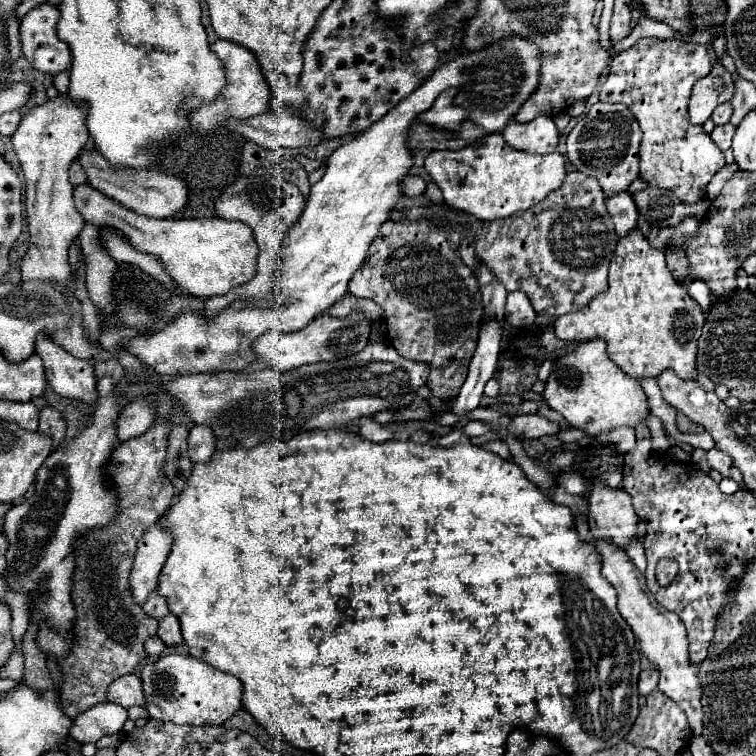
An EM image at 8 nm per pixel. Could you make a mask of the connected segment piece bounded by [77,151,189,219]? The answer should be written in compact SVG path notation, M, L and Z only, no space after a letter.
M81 151L77 157L77 163L87 173L89 185L93 185L95 189L103 191L105 195L117 199L127 209L131 209L139 215L147 215L153 219L167 219L167 217L181 213L189 203L187 183L175 175L165 175L159 171L115 171L97 151Z

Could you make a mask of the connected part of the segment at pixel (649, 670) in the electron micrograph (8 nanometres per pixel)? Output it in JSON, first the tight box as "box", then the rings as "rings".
{"box":[639,667,659,695],"rings":[[[645,667],[639,675],[639,693],[641,695],[649,695],[655,687],[657,687],[657,681],[659,681],[659,671],[657,667]]]}

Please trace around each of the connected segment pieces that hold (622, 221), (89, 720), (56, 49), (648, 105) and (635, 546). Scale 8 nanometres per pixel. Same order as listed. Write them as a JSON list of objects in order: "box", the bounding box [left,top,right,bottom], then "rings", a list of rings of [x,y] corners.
[{"box":[605,193,637,235],"rings":[[[631,193],[613,195],[613,199],[605,199],[605,203],[609,215],[613,217],[617,235],[627,235],[631,229],[637,227],[637,207]]]},{"box":[71,703,127,743],"rings":[[[101,703],[75,717],[71,737],[79,743],[97,743],[105,735],[119,733],[127,721],[127,709],[117,703]]]},{"box":[19,3,71,75],"rings":[[[51,3],[37,5],[19,21],[23,55],[35,69],[47,75],[71,67],[71,51],[69,45],[57,37],[57,21],[59,7]]]},{"box":[599,37,725,205],"rings":[[[645,37],[639,39],[633,47],[627,51],[617,53],[609,63],[609,75],[599,91],[599,99],[607,103],[625,103],[635,119],[639,121],[639,127],[643,131],[639,157],[641,157],[641,179],[645,179],[649,185],[663,187],[667,191],[673,191],[685,205],[695,205],[701,199],[705,199],[705,187],[711,181],[711,177],[725,167],[723,151],[711,141],[709,133],[703,131],[701,125],[693,125],[689,121],[687,105],[691,97],[691,87],[705,77],[711,71],[713,63],[707,55],[705,45],[687,43],[683,39],[655,39]]]},{"box":[625,539,645,571],"rings":[[[637,539],[637,543],[629,543],[629,547],[625,547],[625,553],[631,557],[631,561],[639,567],[639,571],[645,571],[645,549],[641,539]]]}]

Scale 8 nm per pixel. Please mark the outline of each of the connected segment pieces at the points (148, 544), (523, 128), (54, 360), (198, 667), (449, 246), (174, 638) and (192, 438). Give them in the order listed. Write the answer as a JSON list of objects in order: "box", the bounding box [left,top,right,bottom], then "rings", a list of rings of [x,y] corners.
[{"box":[129,523,171,605],"rings":[[[155,523],[147,529],[147,533],[137,543],[137,553],[133,559],[133,567],[129,573],[129,585],[133,593],[133,601],[143,605],[145,599],[157,589],[159,571],[167,559],[171,547],[169,535]]]},{"box":[503,117,559,153],"rings":[[[537,117],[529,123],[509,123],[503,131],[505,141],[519,151],[527,153],[551,153],[559,143],[559,131],[551,117]]]},{"box":[35,331,97,405],"rings":[[[45,331],[37,335],[35,353],[43,359],[47,383],[55,393],[83,401],[87,405],[93,405],[97,401],[95,369],[89,361],[69,355],[61,345],[53,343]]]},{"box":[141,655,243,725],"rings":[[[191,655],[159,657],[155,663],[149,663],[143,667],[141,679],[143,679],[145,699],[147,699],[145,709],[149,711],[149,717],[157,721],[171,721],[175,725],[223,725],[241,707],[241,693],[243,693],[241,681],[235,675],[213,669],[211,665]]]},{"box":[349,219,483,399],"rings":[[[417,219],[417,221],[387,221],[381,227],[379,239],[369,249],[367,261],[357,271],[357,279],[351,279],[349,291],[357,297],[367,297],[375,301],[385,311],[387,339],[389,343],[411,361],[429,363],[435,369],[435,379],[429,379],[429,389],[439,399],[453,399],[467,375],[471,357],[477,349],[479,325],[483,317],[483,303],[479,293],[479,283],[473,271],[463,263],[459,255],[461,231],[457,227],[437,227],[433,219]]]},{"box":[157,615,183,645],"rings":[[[165,615],[161,621],[159,621],[159,631],[157,635],[167,643],[167,645],[183,645],[183,635],[181,635],[181,629],[179,629],[179,621],[175,615]]]},{"box":[189,425,215,463],"rings":[[[193,425],[189,435],[189,457],[193,463],[209,461],[215,451],[215,437],[213,429],[207,425]]]}]

